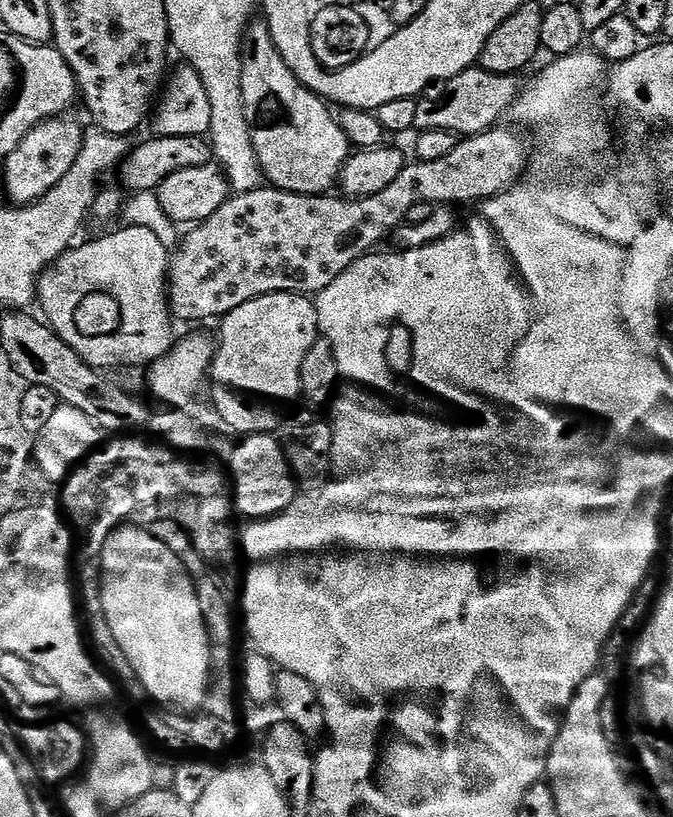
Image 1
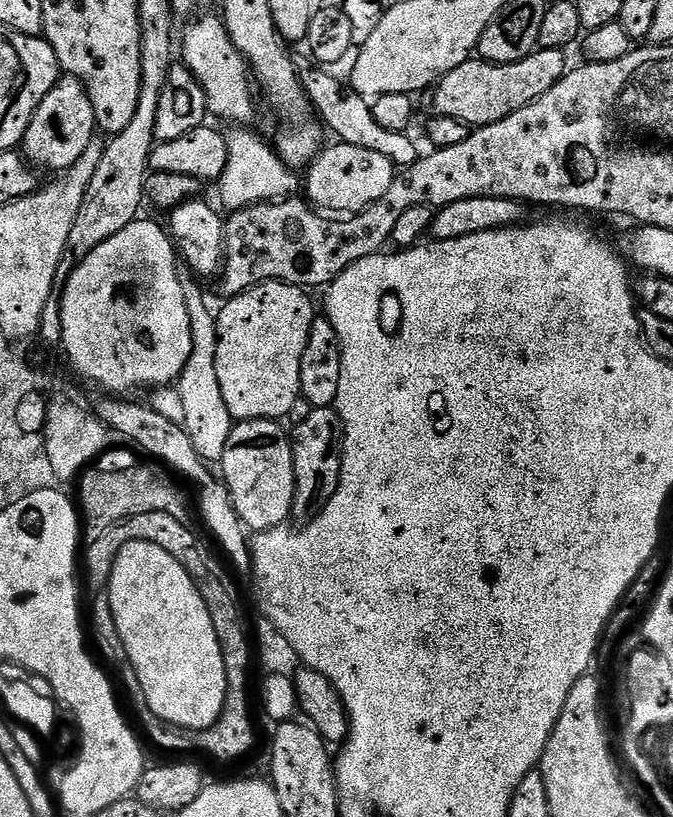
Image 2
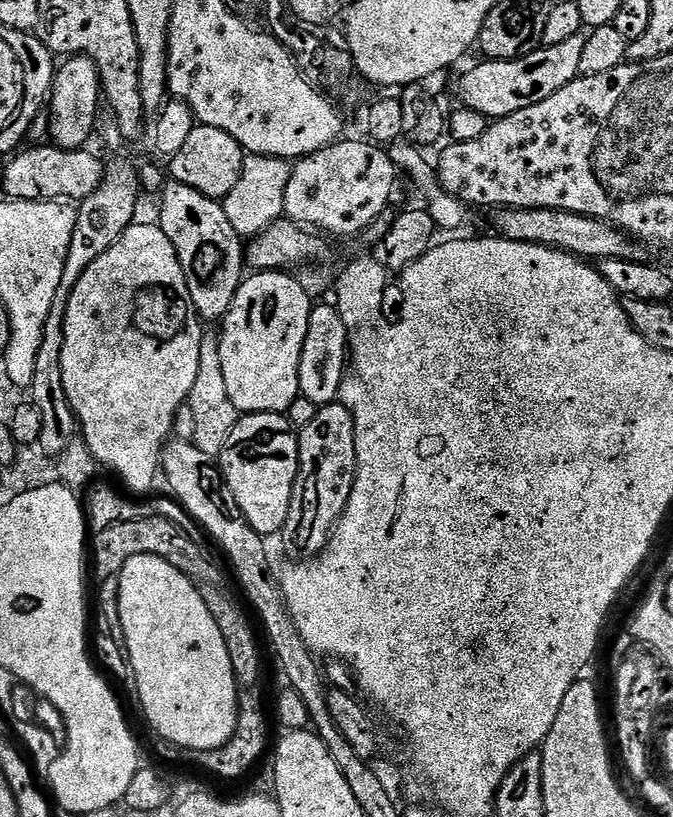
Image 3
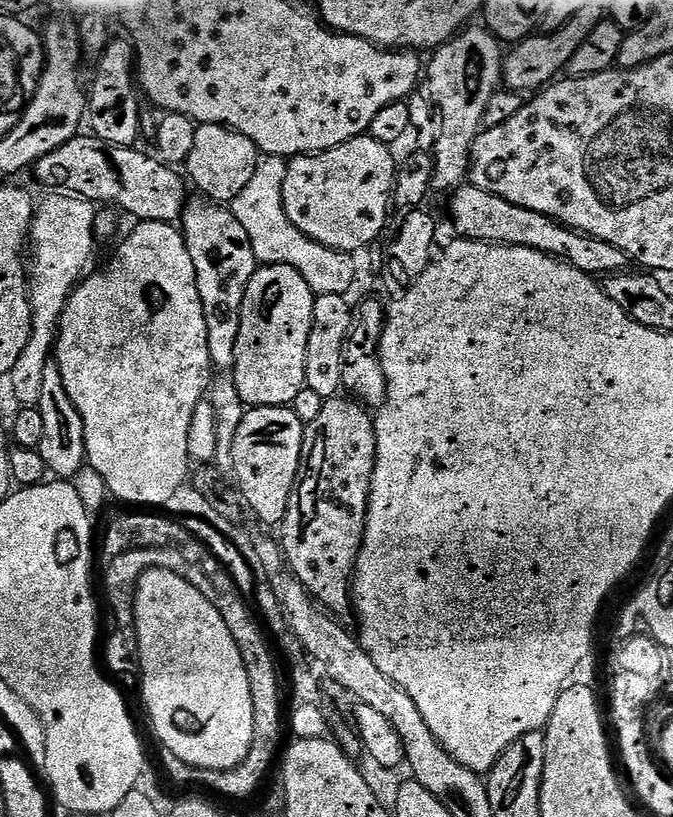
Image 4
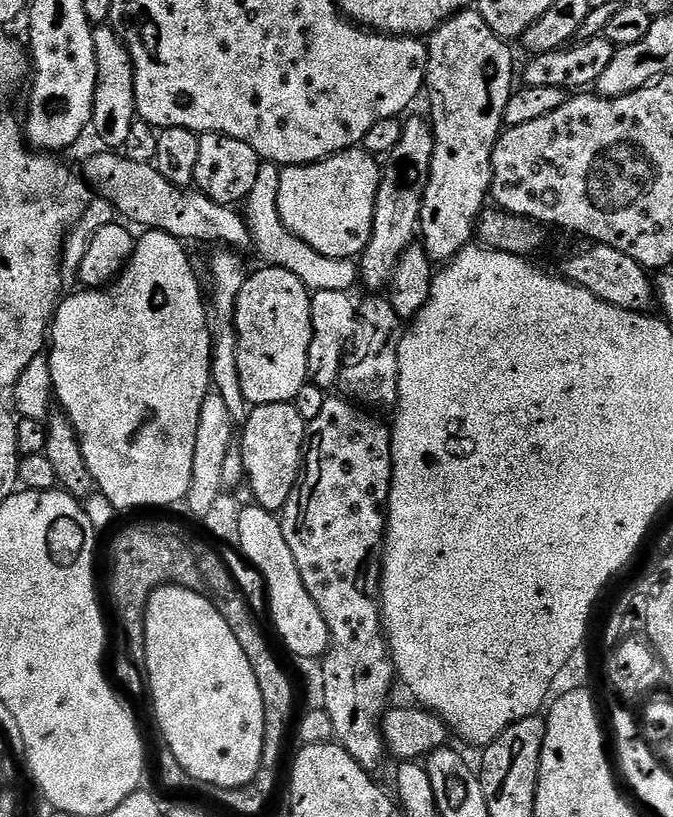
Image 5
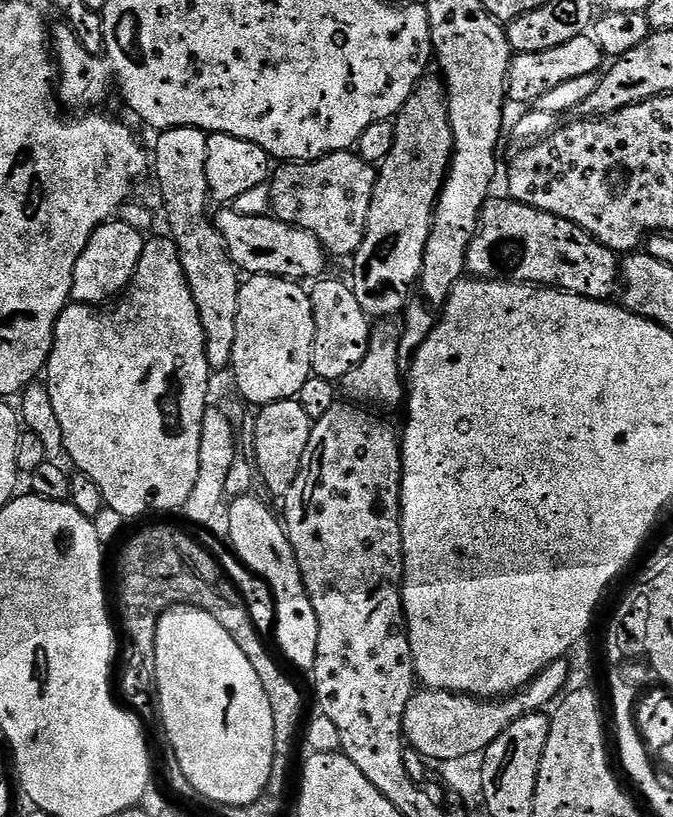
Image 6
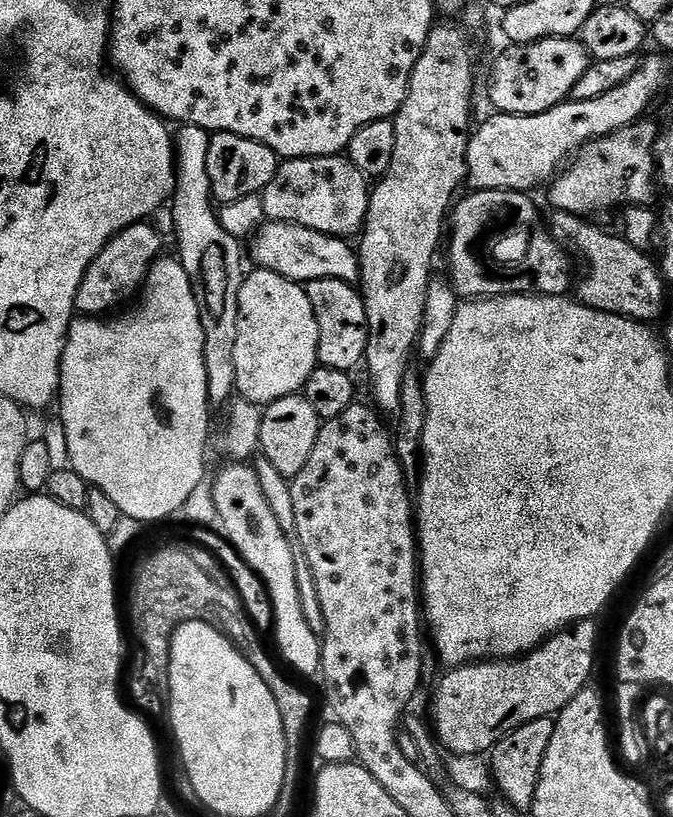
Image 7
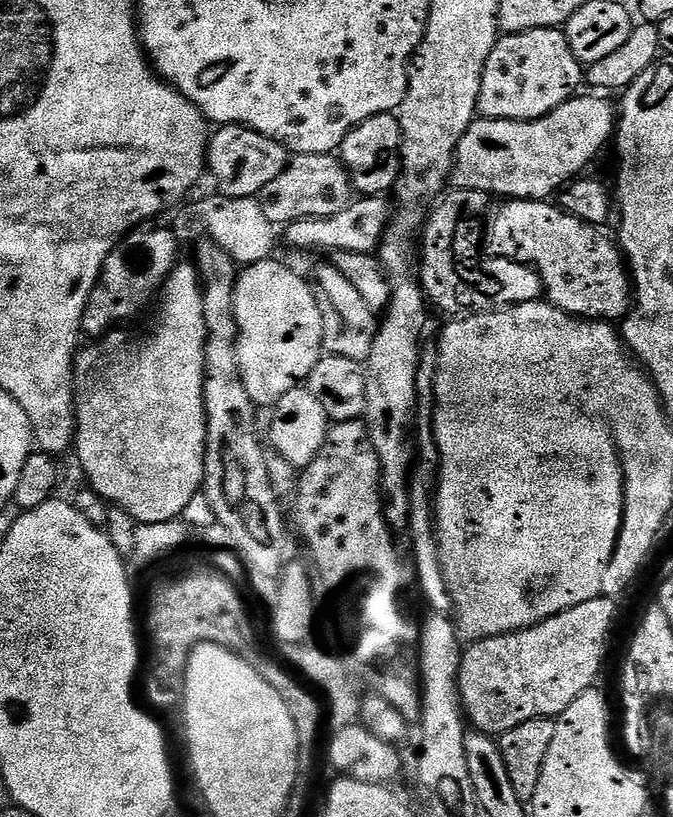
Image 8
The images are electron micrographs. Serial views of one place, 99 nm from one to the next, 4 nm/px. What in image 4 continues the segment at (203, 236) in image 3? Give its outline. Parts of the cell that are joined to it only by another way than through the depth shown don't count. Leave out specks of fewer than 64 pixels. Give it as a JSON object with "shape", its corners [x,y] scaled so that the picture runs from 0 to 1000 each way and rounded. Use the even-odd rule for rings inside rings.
{"shape":[[[290,244],[273,253],[267,280],[288,322],[294,360],[306,388],[314,443],[322,454],[339,455],[348,446],[360,366],[383,324],[370,286],[355,275],[345,259],[328,251]]]}

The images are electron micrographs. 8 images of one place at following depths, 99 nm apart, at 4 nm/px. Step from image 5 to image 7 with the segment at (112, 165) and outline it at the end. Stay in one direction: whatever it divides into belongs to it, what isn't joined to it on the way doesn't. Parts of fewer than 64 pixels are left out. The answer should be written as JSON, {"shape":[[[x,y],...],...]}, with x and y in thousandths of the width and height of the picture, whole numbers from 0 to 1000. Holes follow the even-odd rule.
{"shape":[[[398,269],[386,274],[371,289],[374,296],[374,318],[380,328],[394,328],[407,335],[419,335],[421,339],[444,348],[456,348],[461,344],[478,340],[496,340],[502,344],[514,344],[527,349],[535,340],[535,315],[527,302],[516,293],[502,289],[478,286],[477,283],[461,282],[447,274],[431,274],[418,269]]]}

